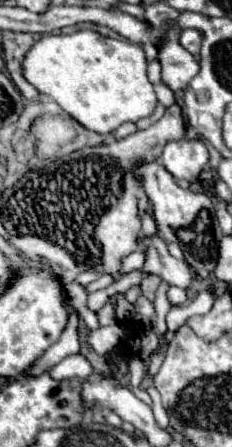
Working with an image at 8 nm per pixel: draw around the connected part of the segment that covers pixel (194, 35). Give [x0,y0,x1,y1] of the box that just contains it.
[180,29,202,55]

